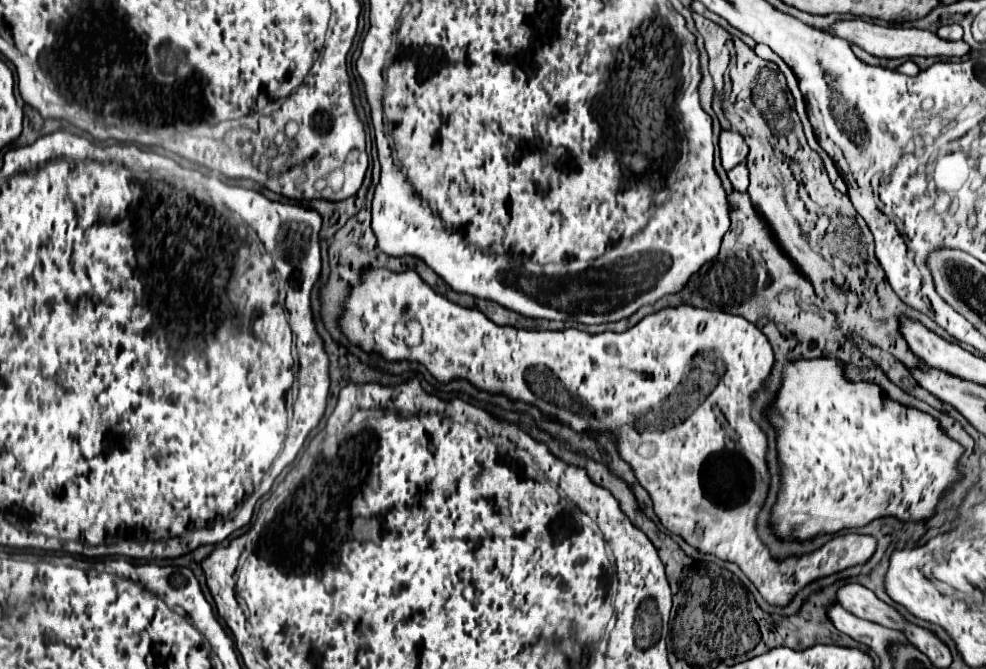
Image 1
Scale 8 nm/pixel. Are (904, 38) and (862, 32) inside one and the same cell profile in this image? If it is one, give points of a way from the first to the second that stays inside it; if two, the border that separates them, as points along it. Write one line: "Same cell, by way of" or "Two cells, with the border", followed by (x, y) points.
Same cell, by way of (883, 41)

